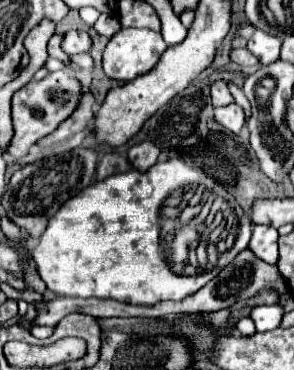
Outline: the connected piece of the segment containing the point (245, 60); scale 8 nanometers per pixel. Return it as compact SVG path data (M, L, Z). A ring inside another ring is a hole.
M238 48L238 50L232 50L230 52L230 60L242 68L250 68L250 66L256 66L258 60L246 50L246 48Z

